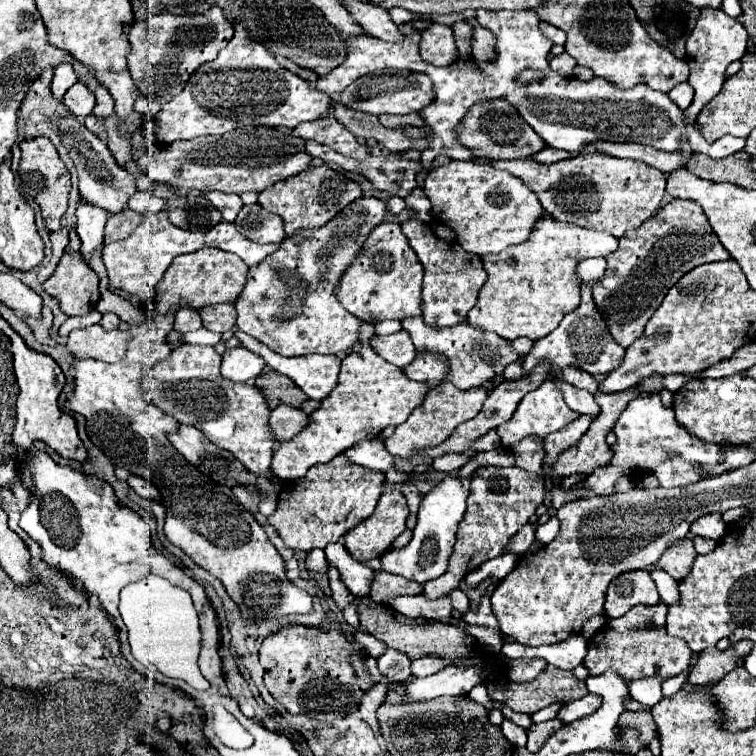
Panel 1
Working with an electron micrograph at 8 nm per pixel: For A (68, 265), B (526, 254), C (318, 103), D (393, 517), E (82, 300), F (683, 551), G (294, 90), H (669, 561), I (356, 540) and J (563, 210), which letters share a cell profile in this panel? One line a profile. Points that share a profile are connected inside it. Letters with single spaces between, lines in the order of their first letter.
A E
B
C G
D I
F H
J

